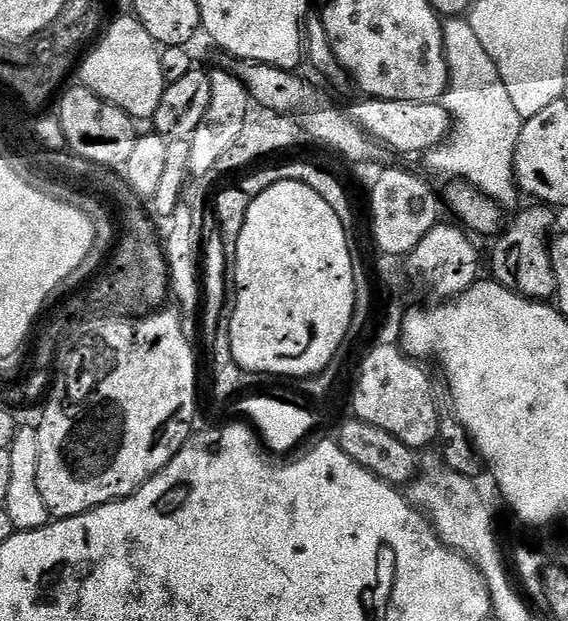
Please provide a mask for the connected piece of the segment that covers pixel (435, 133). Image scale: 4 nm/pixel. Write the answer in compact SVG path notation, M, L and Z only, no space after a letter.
M381 97L360 99L350 109L352 122L358 126L369 139L381 146L393 149L396 153L419 153L424 155L447 142L453 131L453 119L443 104L430 101L391 101Z

